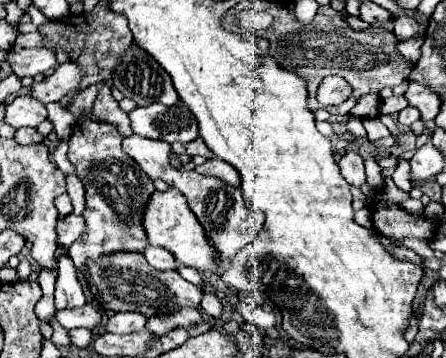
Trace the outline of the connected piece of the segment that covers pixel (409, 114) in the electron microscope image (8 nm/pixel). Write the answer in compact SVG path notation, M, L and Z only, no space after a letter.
M406 107L406 109L402 109L400 113L398 113L398 123L400 125L412 125L414 121L418 121L420 119L420 113L418 113L418 109L414 109L414 107Z

